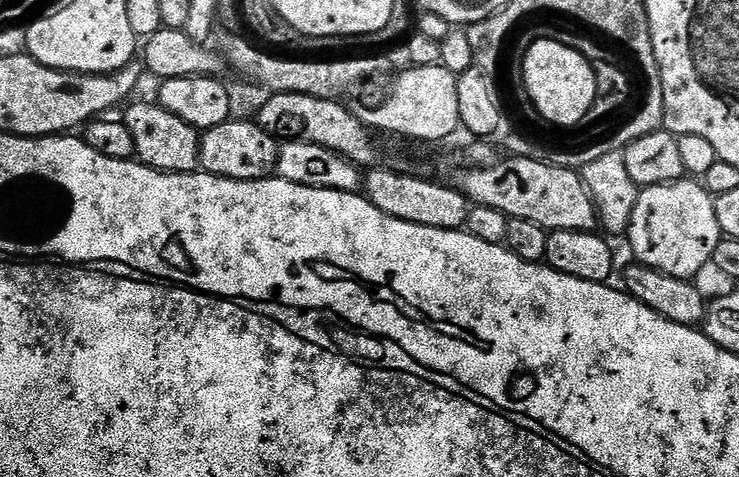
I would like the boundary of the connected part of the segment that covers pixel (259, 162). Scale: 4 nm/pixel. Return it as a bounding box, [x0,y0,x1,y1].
[200,118,280,180]

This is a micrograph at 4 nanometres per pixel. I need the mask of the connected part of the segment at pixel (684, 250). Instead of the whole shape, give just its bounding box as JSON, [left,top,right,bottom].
[626,178,722,280]

